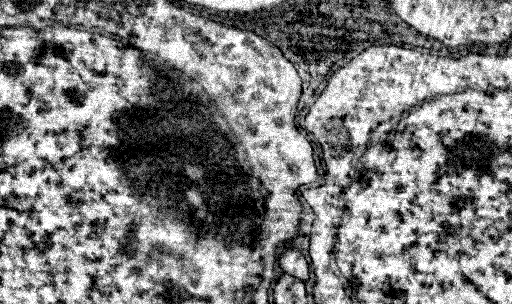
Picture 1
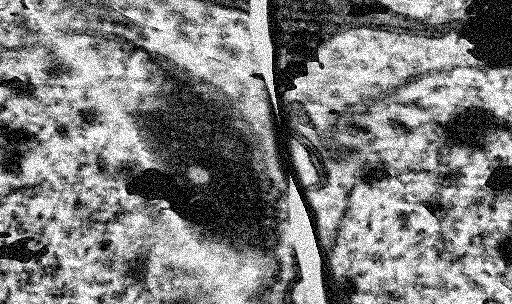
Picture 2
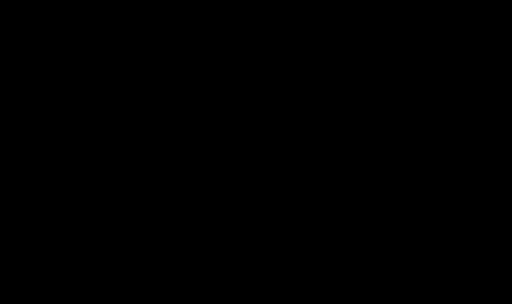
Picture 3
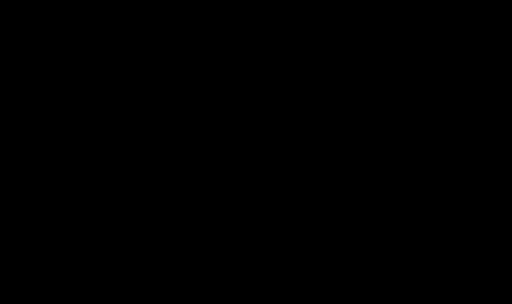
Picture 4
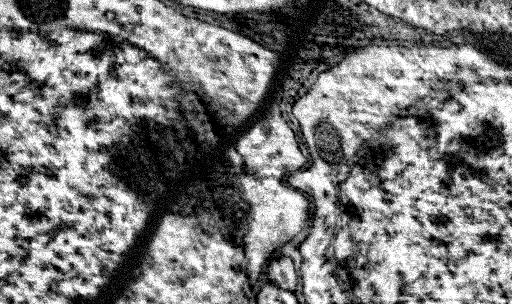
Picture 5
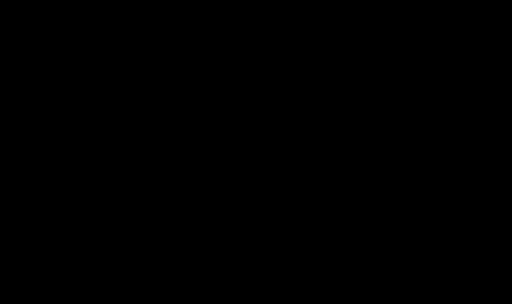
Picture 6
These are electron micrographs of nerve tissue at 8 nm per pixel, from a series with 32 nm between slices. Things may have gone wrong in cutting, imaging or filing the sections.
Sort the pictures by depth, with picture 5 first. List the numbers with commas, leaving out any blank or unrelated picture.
5, 2, 1

